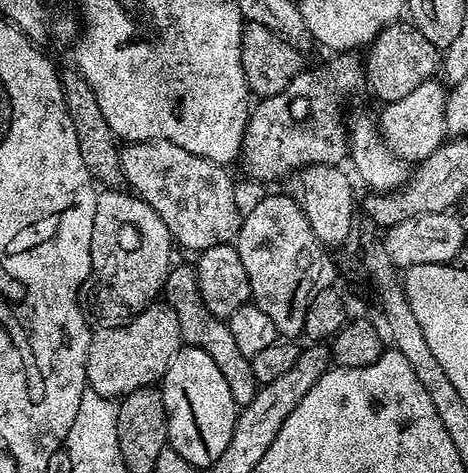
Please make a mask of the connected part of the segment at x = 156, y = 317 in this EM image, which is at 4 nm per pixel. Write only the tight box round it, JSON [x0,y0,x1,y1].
[86,301,183,400]

